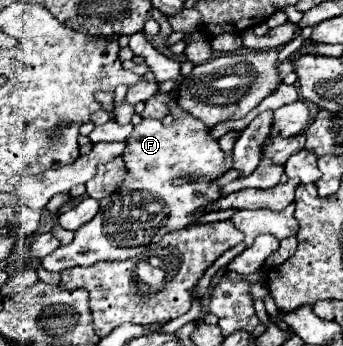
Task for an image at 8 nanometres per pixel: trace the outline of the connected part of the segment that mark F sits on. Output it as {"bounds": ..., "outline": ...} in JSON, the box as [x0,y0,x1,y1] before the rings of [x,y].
{"bounds":[40,86,232,272],"outline":[[[178,86],[172,92],[174,98],[168,110],[174,122],[162,126],[160,120],[142,120],[134,126],[128,148],[122,154],[130,174],[112,196],[100,200],[100,210],[94,220],[80,226],[70,244],[58,246],[40,260],[44,270],[64,272],[100,260],[128,260],[138,256],[164,234],[192,224],[204,214],[204,204],[220,198],[220,188],[210,182],[232,168],[232,154],[224,154],[206,126],[179,107]]]}

